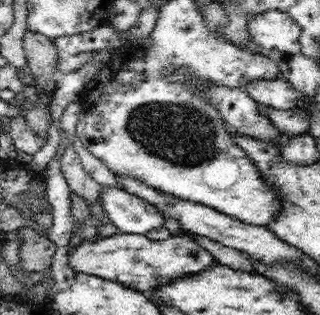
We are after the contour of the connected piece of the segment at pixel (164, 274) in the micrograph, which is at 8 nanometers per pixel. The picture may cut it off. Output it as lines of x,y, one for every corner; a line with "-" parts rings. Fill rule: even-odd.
120,233
90,242
85,240
68,257
73,271
88,273
108,281
117,281
126,289
149,293
162,289
174,278
197,274
216,265
214,256
191,234
170,236
165,240
152,240
146,235

